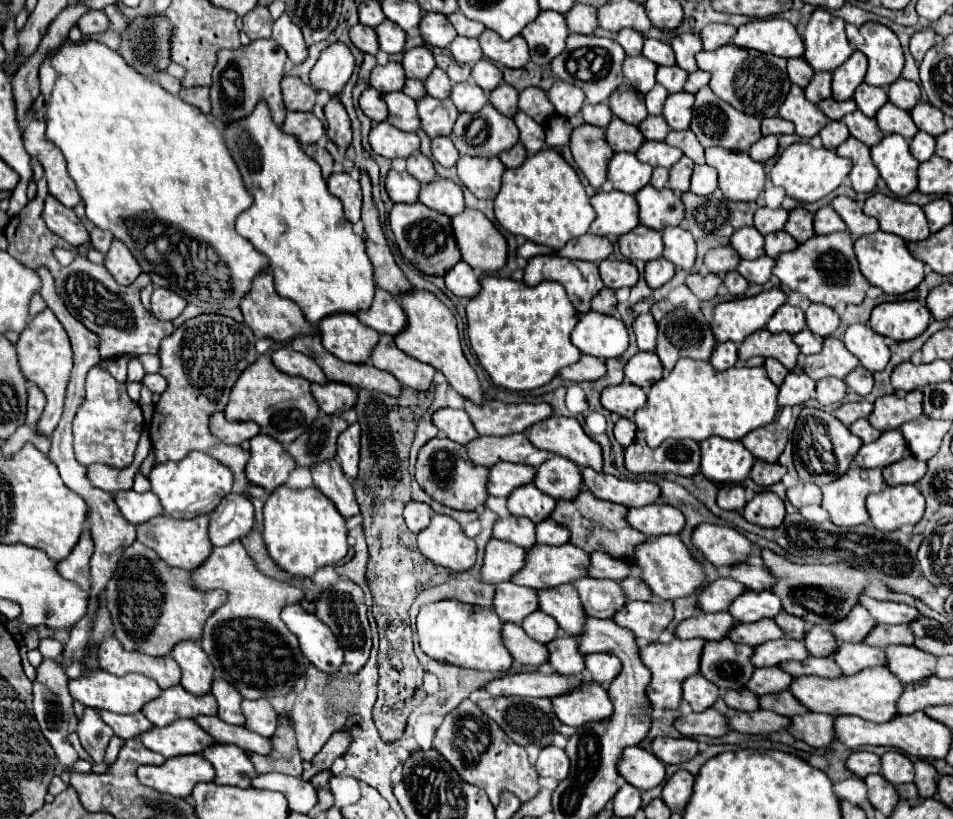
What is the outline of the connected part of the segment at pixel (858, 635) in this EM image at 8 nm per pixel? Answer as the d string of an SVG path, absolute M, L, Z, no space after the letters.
M856 605L852 609L852 613L838 621L836 625L830 627L830 631L834 633L834 637L844 643L844 641L852 641L852 643L862 643L864 637L878 625L878 621L872 621L872 615L862 607Z

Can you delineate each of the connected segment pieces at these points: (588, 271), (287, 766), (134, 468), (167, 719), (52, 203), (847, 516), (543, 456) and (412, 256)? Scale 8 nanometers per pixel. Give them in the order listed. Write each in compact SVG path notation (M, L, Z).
M538 255L528 261L524 283L538 285L542 281L562 283L580 315L590 311L590 299L604 287L596 263L568 261L560 255Z
M280 719L278 731L272 737L272 745L274 745L272 755L248 753L256 771L260 775L268 773L268 771L270 773L276 771L276 773L286 773L286 775L292 775L292 777L300 777L302 775L302 757L298 753L292 723L288 719Z
M142 435L140 443L138 443L138 451L136 457L132 461L130 467L118 469L108 465L90 465L88 467L88 479L92 481L94 487L104 489L108 493L116 493L116 491L124 491L124 489L132 489L134 485L134 475L138 473L142 461L148 457L150 453L150 435Z
M174 685L164 689L162 695L148 705L144 705L142 713L156 725L164 727L178 719L194 719L198 715L216 715L216 699L212 693L204 697L192 697L182 685Z
M52 195L46 197L46 205L44 205L44 213L42 213L48 229L56 235L60 235L64 241L68 241L72 247L92 247L90 245L90 235L84 229L84 225L80 223L80 219L76 217L76 213L68 207L64 207L58 199L54 199Z
M850 467L836 481L822 485L822 507L836 525L862 525L870 519L866 511L866 497L884 487L880 469Z
M516 433L506 437L478 437L470 441L466 449L470 459L476 465L484 465L484 467L492 467L500 461L538 467L550 457L548 451L536 449L526 437L526 433Z
M418 201L408 205L408 203L396 203L390 211L390 229L396 237L396 245L400 253L422 273L426 275L444 275L450 271L458 261L460 261L460 249L454 241L452 227L446 225L444 221L446 215L436 213L428 209L426 205L420 205Z

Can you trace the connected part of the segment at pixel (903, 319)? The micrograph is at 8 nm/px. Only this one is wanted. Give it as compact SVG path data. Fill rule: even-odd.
M892 301L880 303L872 309L870 327L892 339L892 341L910 341L926 331L930 323L930 311L920 301Z

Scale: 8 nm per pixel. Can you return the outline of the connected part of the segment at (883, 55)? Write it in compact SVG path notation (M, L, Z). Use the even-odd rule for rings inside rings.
M866 21L860 27L862 43L856 45L868 57L866 83L886 89L892 85L904 67L904 53L898 37L886 25L876 21Z

